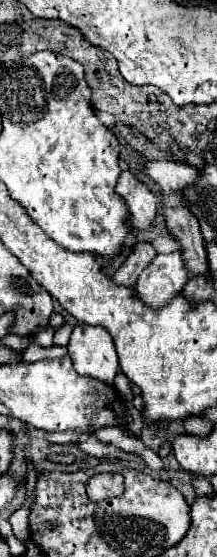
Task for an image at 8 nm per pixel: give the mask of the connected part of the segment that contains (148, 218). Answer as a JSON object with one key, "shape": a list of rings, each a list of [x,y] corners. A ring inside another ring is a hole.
{"shape":[[[131,170],[121,172],[119,182],[115,186],[115,192],[119,196],[123,196],[129,204],[131,226],[135,230],[149,228],[149,224],[155,220],[155,214],[157,214],[155,194]]]}

